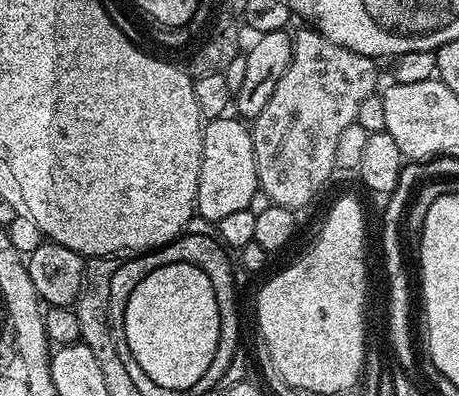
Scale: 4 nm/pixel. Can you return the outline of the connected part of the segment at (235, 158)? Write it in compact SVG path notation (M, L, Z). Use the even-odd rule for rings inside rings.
M221 118L207 121L202 134L202 162L198 178L196 212L203 220L221 220L226 214L234 214L239 208L248 207L248 200L258 191L254 142L250 128L243 119Z

